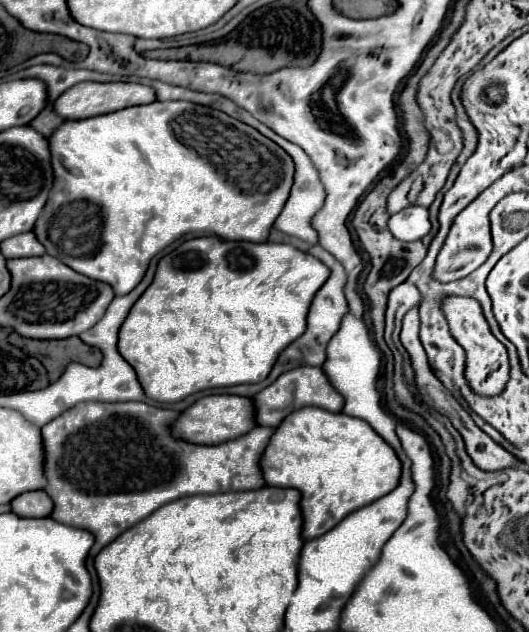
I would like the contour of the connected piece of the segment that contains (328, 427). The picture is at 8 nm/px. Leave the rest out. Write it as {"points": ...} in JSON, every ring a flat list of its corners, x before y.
{"points":[[300,408,286,416,286,420,282,420,274,430,274,436,270,436,270,444,262,454,262,476,268,486,288,486,302,494,302,536,304,540,312,540,334,528,350,512,388,494,400,480,400,460,396,452,370,428,370,424,342,412,334,414,320,408]]}

